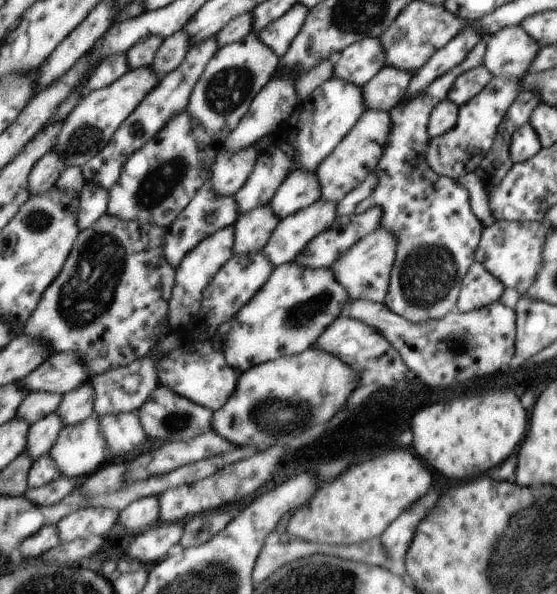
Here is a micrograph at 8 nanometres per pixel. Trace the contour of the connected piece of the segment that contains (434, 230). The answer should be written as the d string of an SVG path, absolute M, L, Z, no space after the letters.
M481 38L462 63L459 63L454 69L448 70L446 74L440 75L422 95L410 97L408 101L402 101L400 105L396 104L392 111L389 111L392 121L391 135L387 139L383 155L374 170L374 173L379 176L379 186L366 199L359 201L353 211L354 214L361 214L371 206L378 206L381 209L379 227L394 233L396 255L394 255L383 304L402 319L407 319L412 323L435 322L436 319L442 319L456 307L459 291L463 287L463 277L470 269L471 263L475 261L475 250L478 249L479 238L482 237L484 227L468 205L466 189L458 185L455 179L436 175L436 172L428 167L426 153L427 141L430 137L426 129L431 111L440 102L447 99L456 78L473 67L483 65L484 47L486 47L486 41L485 38Z

